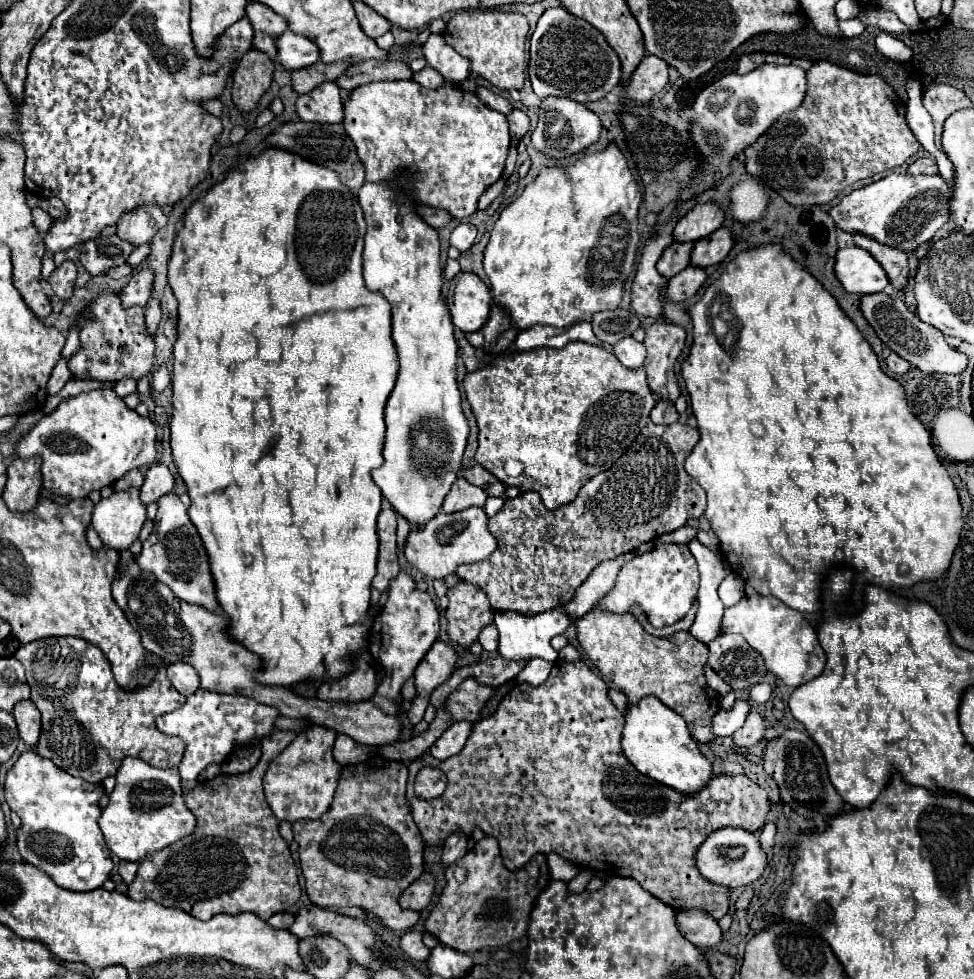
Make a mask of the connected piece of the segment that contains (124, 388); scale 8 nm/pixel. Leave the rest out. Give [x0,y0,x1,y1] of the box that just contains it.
[102,378,136,398]

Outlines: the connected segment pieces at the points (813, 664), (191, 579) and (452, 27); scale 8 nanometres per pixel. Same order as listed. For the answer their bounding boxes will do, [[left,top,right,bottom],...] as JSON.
[[722,594,826,688],[136,494,218,610],[444,10,528,90]]

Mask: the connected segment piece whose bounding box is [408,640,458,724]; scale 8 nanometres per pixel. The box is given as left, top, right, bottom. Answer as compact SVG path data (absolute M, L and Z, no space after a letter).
M436 640L430 652L426 652L424 660L420 660L414 672L416 698L412 700L412 708L408 712L408 718L412 724L418 724L422 720L424 710L430 702L430 694L452 676L456 660L458 660L456 650L442 640Z

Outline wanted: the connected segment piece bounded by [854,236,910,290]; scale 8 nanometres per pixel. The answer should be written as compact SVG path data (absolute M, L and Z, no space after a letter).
M854 236L854 244L868 250L876 258L876 262L882 264L890 284L896 290L906 288L906 284L910 280L910 268L908 268L908 254L906 252L896 252L896 248L876 244L876 240L868 240L868 236Z

